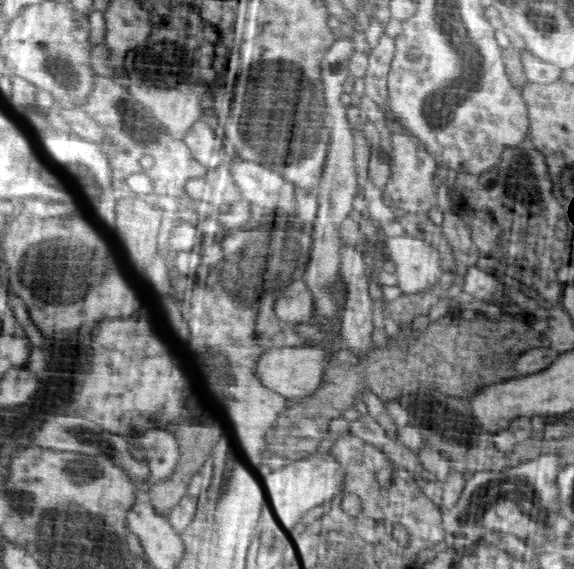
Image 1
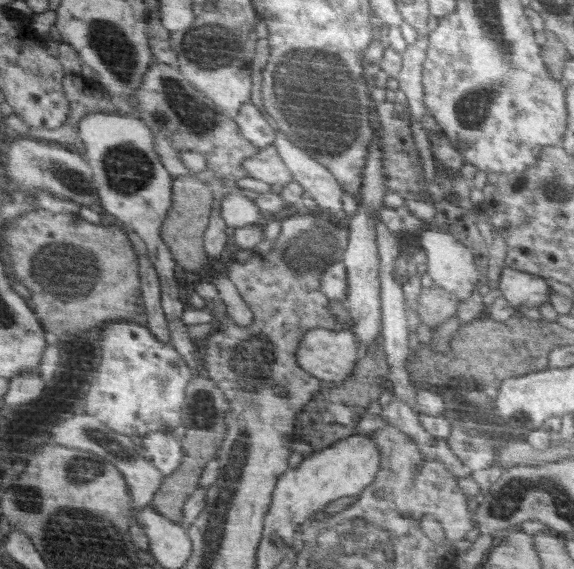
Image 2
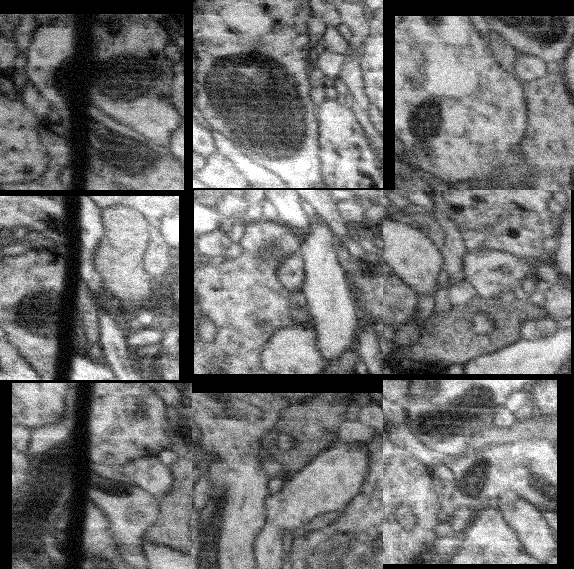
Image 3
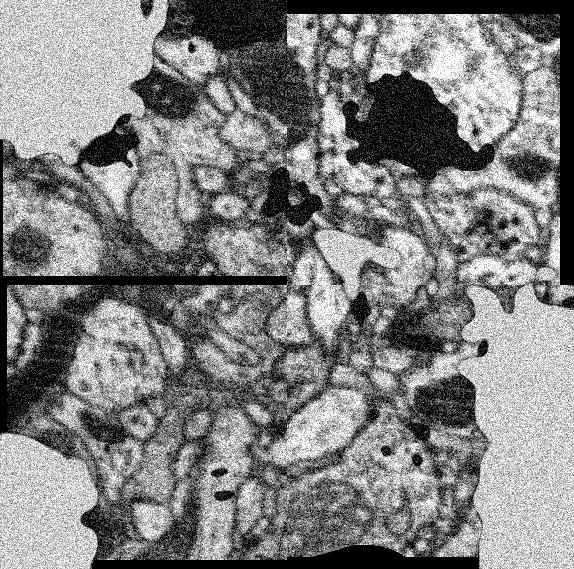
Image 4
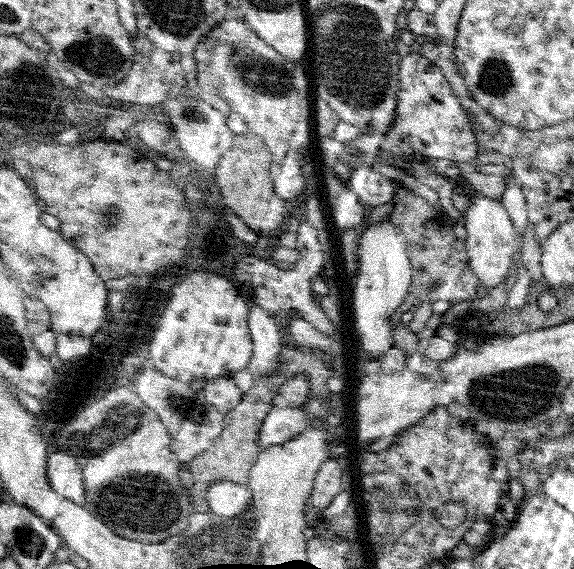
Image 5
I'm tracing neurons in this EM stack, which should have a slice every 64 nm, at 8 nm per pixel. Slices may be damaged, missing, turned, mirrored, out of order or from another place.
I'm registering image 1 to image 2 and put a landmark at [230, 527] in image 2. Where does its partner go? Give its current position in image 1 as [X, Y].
[222, 528]

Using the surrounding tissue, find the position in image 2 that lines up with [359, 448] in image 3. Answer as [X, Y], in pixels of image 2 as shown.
[380, 436]

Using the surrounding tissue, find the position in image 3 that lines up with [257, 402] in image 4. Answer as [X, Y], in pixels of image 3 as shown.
[261, 455]

